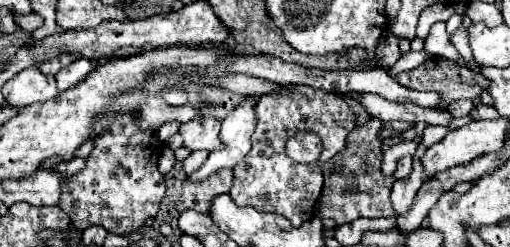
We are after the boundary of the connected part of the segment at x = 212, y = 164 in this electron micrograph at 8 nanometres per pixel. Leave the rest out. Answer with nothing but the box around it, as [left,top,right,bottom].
[187,96,257,182]

